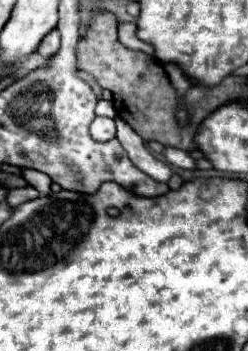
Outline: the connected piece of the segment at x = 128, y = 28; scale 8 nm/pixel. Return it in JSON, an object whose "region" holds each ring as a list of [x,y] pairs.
{"region":[[[131,22],[119,24],[119,42],[131,50],[143,50],[149,56],[155,56],[155,48],[149,42],[143,42],[137,38],[137,28]]]}

